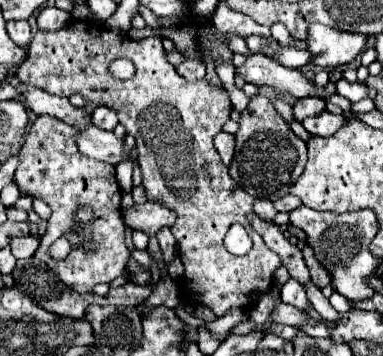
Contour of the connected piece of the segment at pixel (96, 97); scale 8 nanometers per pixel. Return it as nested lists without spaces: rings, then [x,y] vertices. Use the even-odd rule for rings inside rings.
[[[76,20],[66,28],[50,30],[50,32],[38,30],[28,46],[28,58],[18,66],[16,76],[20,78],[20,82],[38,86],[48,94],[58,94],[66,98],[70,98],[72,94],[80,94],[86,102],[114,108],[120,124],[136,140],[138,166],[142,170],[142,186],[146,198],[150,202],[164,204],[178,216],[176,224],[170,230],[178,242],[178,256],[184,264],[184,278],[186,278],[184,292],[188,294],[190,302],[210,308],[216,316],[224,316],[234,308],[248,310],[258,300],[260,294],[272,288],[274,272],[278,266],[282,266],[282,260],[274,250],[270,250],[264,244],[260,234],[252,228],[248,214],[252,212],[254,198],[234,184],[234,180],[228,174],[228,168],[222,164],[212,144],[212,138],[222,130],[232,110],[230,96],[222,86],[212,86],[206,78],[188,82],[182,76],[178,76],[174,66],[164,56],[160,36],[132,40],[126,34],[108,30],[104,24],[94,24],[92,20]],[[114,58],[128,58],[134,62],[136,74],[132,80],[120,82],[108,74],[108,62],[112,62]],[[236,222],[240,222],[254,240],[252,250],[244,256],[234,256],[224,248],[224,236],[228,228]]]

